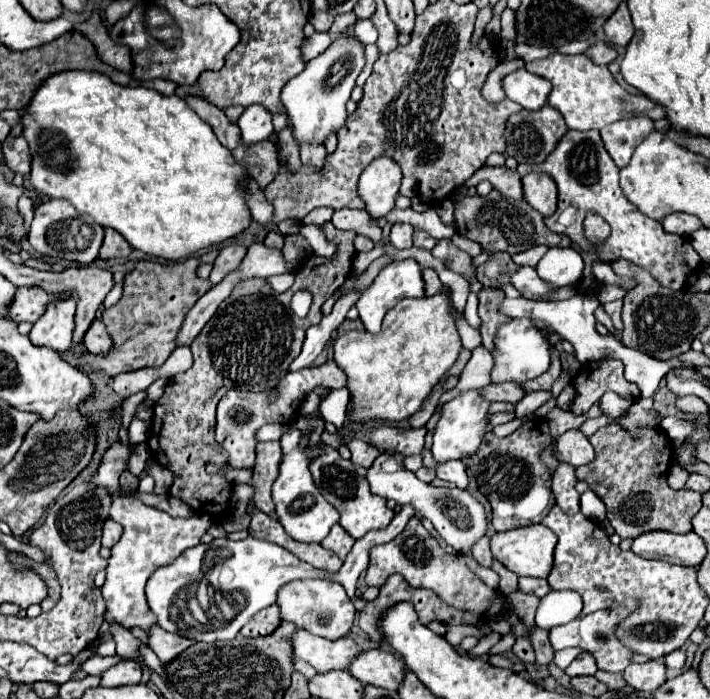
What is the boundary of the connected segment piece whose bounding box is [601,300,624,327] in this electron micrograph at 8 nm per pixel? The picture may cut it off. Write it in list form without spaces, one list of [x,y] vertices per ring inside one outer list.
[[[613,300],[613,302],[601,304],[601,306],[603,306],[603,310],[611,316],[614,327],[624,327],[621,320],[621,306],[623,306],[623,302],[621,302],[621,300]]]

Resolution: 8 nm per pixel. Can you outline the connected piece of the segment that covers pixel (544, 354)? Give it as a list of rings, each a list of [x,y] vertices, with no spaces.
[[[525,318],[511,320],[509,324],[501,326],[501,330],[499,330],[493,356],[495,356],[495,368],[493,368],[493,376],[491,376],[493,382],[531,380],[549,368],[549,340],[537,332],[537,328],[531,320],[525,320]]]

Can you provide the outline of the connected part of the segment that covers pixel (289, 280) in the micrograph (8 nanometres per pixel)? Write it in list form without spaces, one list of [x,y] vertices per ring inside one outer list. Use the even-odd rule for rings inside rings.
[[[285,273],[272,276],[267,278],[267,282],[271,285],[272,289],[275,290],[276,293],[283,293],[293,285],[294,275]]]

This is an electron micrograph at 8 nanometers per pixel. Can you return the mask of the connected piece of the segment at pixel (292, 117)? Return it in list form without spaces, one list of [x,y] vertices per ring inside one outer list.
[[[339,36],[321,56],[313,58],[301,74],[283,86],[281,102],[299,144],[325,144],[329,134],[337,134],[345,126],[348,117],[345,104],[349,101],[359,72],[363,70],[363,64],[363,44],[353,36]]]

